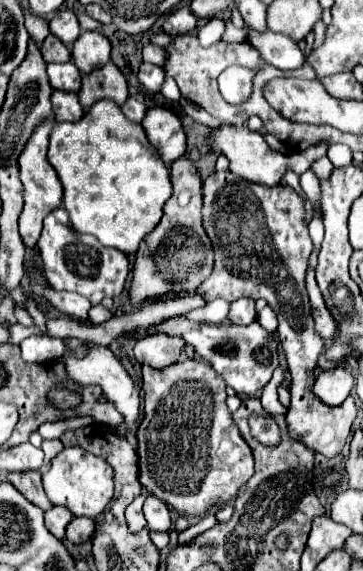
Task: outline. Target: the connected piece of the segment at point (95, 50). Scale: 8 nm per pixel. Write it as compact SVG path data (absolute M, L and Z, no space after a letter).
M83 32L71 48L71 58L81 74L89 74L109 62L109 52L111 44L101 32Z

